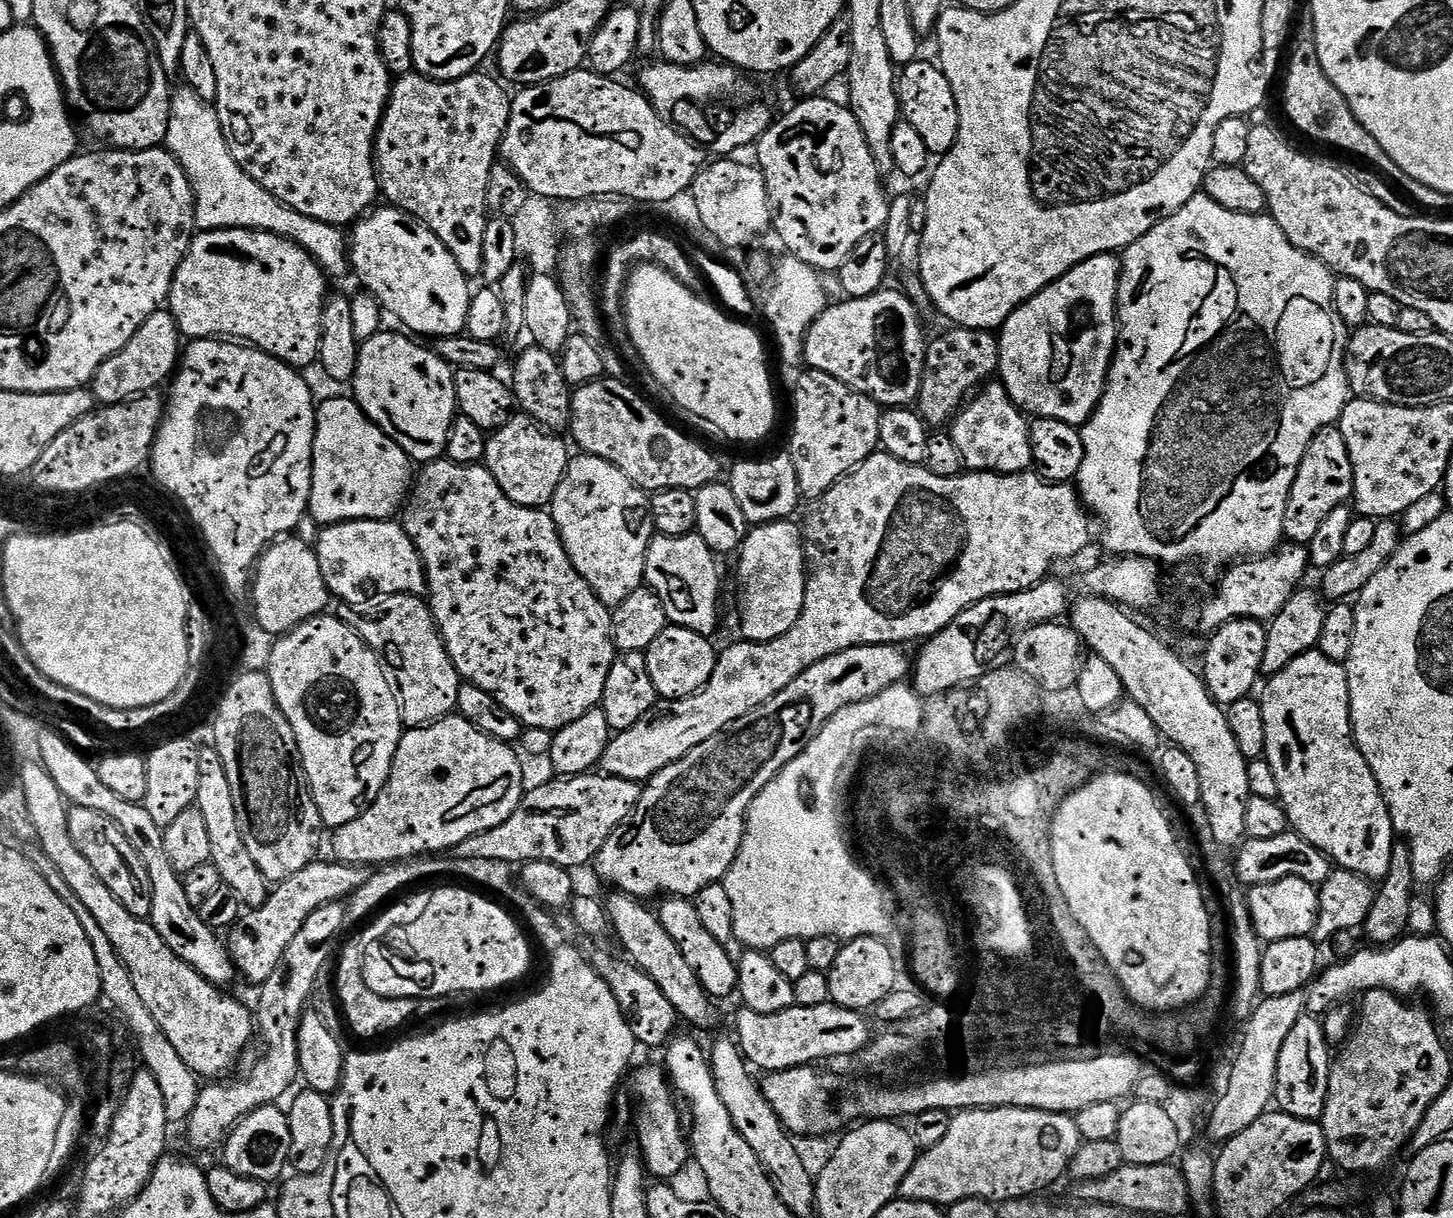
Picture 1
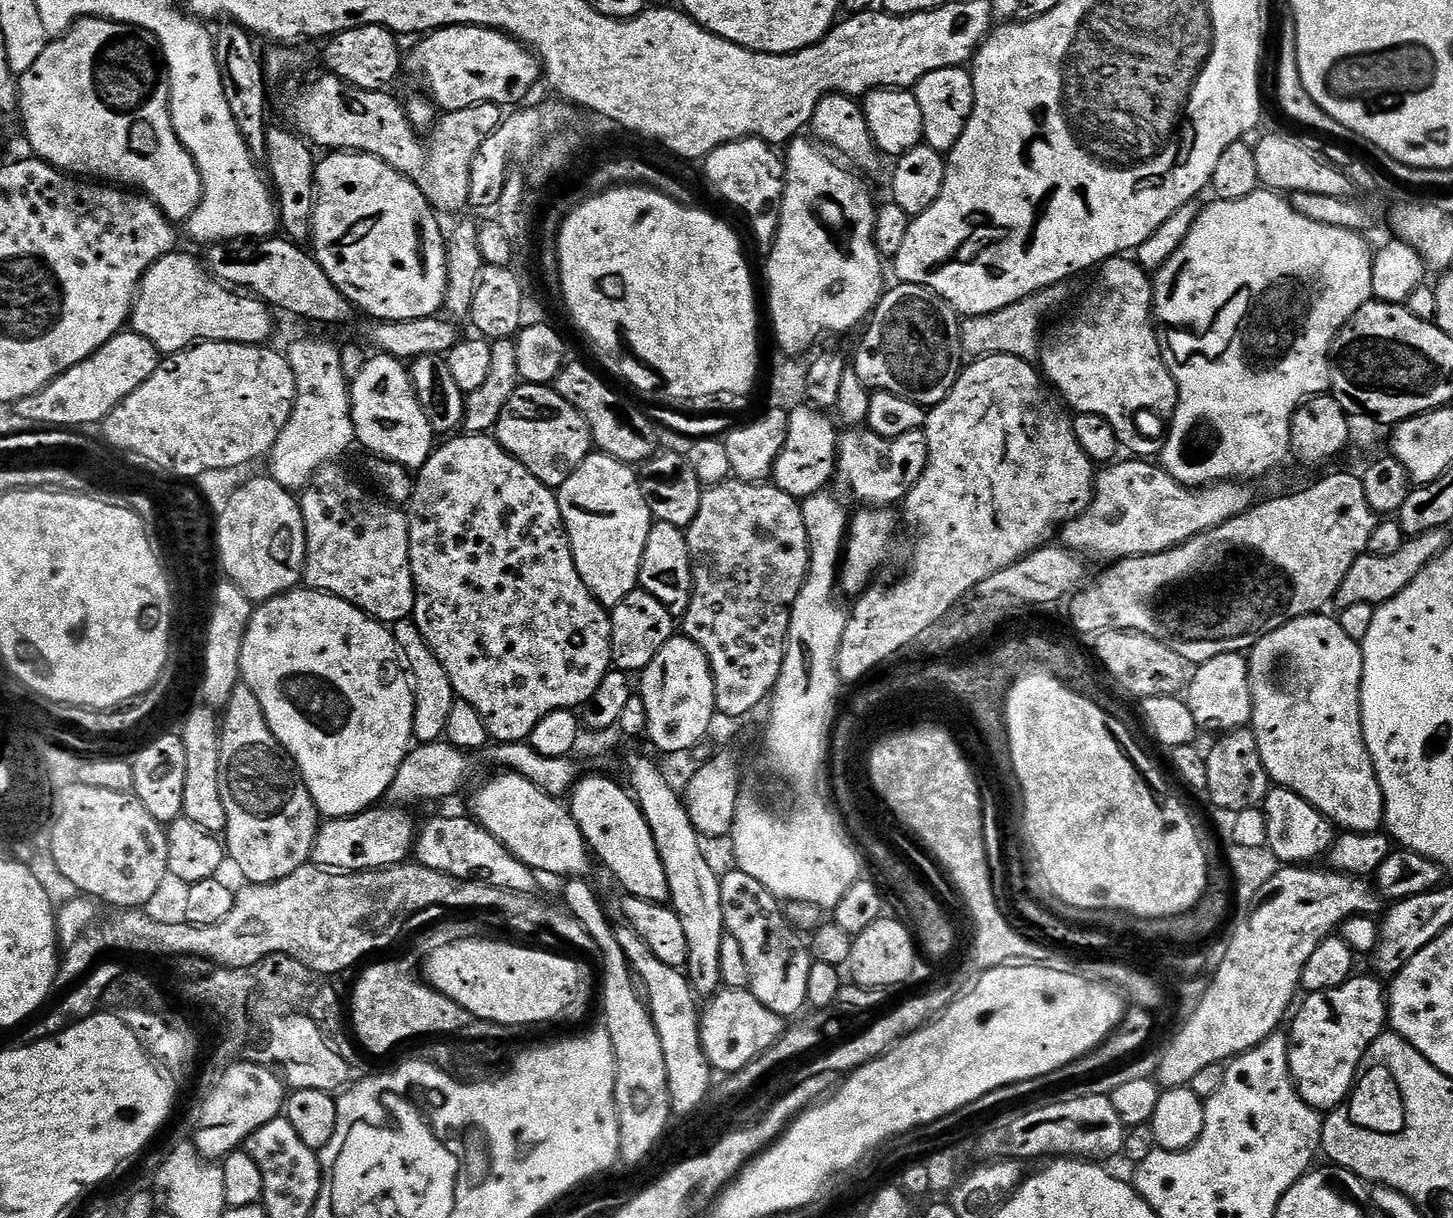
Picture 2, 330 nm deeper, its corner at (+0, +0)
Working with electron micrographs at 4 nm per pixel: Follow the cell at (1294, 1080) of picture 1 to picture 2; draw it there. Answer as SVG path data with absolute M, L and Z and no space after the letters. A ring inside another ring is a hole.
M1353 975L1342 986L1325 992L1309 992L1304 1005L1295 1009L1288 1037L1288 1065L1296 1093L1311 1108L1327 1114L1347 1100L1358 1079L1364 1052L1385 1031L1388 1019L1386 988L1375 975Z

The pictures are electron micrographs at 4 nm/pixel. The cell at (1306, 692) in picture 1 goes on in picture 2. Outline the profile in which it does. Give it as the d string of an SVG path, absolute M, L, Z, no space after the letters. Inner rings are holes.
M1313 614L1310 616L1297 616L1295 620L1287 620L1278 630L1266 634L1247 653L1248 677L1250 678L1250 690L1252 691L1252 733L1256 736L1258 750L1262 754L1262 762L1268 771L1269 781L1281 788L1289 788L1294 794L1306 798L1310 806L1314 806L1328 820L1332 821L1337 829L1346 832L1378 832L1381 831L1384 822L1384 795L1380 789L1380 783L1374 770L1374 762L1368 753L1368 747L1364 741L1362 730L1362 718L1360 717L1360 683L1362 682L1362 670L1364 669L1364 650L1355 640L1346 635L1342 630L1339 619L1332 620L1328 614Z

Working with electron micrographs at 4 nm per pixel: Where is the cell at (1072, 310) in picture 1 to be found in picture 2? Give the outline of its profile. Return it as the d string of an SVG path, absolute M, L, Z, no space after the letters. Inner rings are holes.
M1123 255L1105 260L1099 265L1099 272L1096 285L1077 306L1076 313L1043 337L1038 364L1045 381L1059 393L1073 413L1102 414L1102 418L1114 426L1114 434L1118 434L1120 447L1125 453L1136 458L1156 458L1162 451L1161 441L1147 440L1140 433L1136 415L1139 412L1153 412L1156 416L1172 417L1178 404L1178 390L1170 370L1164 365L1164 355L1160 349L1152 306L1152 280L1135 259Z

